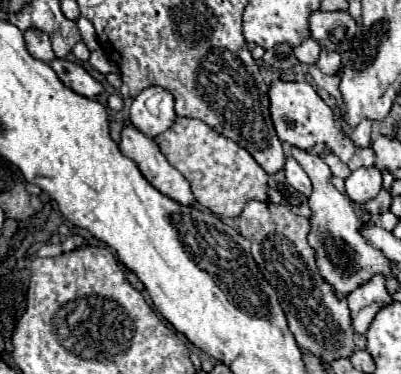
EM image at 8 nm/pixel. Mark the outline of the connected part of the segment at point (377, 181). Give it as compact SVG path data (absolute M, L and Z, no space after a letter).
M375 167L355 169L345 179L345 193L353 203L367 203L375 199L381 189L381 173Z

